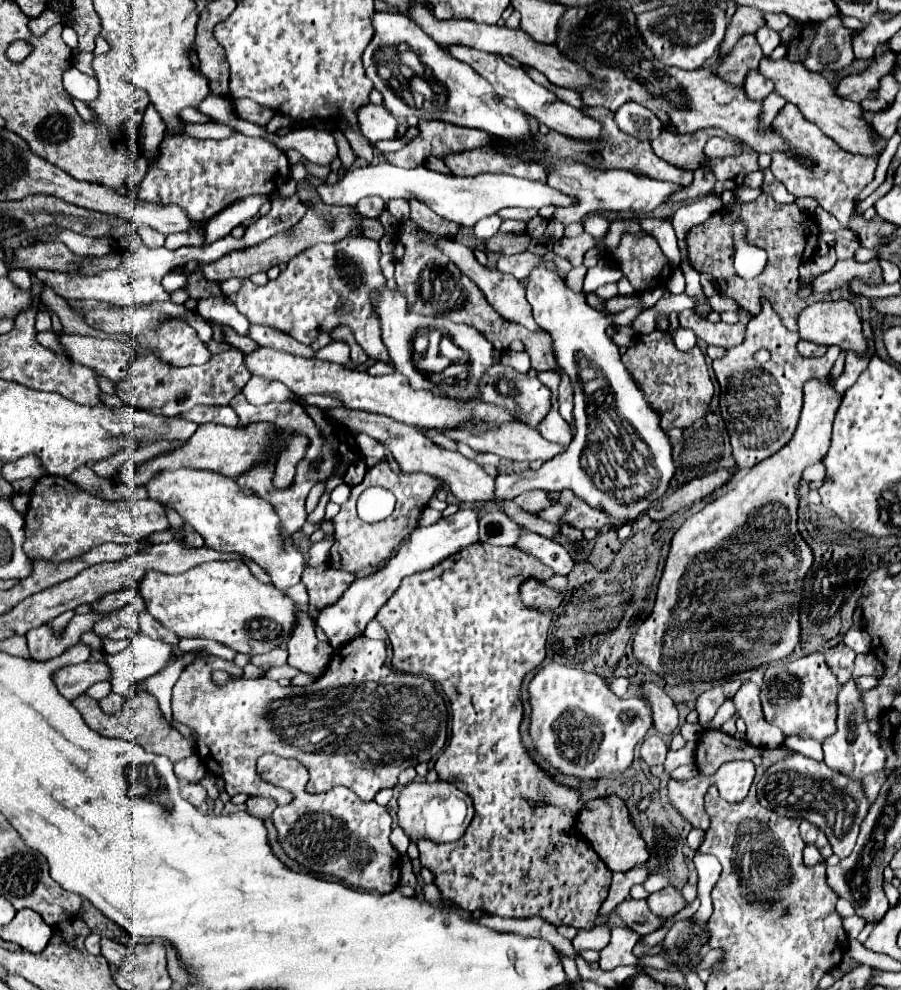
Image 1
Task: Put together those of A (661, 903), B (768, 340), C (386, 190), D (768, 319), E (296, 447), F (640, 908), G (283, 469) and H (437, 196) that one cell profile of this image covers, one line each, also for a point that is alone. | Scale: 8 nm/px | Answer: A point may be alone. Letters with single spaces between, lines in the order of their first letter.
A
B D
C H
E G
F

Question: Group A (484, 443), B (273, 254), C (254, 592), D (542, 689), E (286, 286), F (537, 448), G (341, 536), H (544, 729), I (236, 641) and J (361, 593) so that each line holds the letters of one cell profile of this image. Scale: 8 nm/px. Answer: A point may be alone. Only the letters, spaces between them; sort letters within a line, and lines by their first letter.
A F
B
C I
D H
E
G
J

